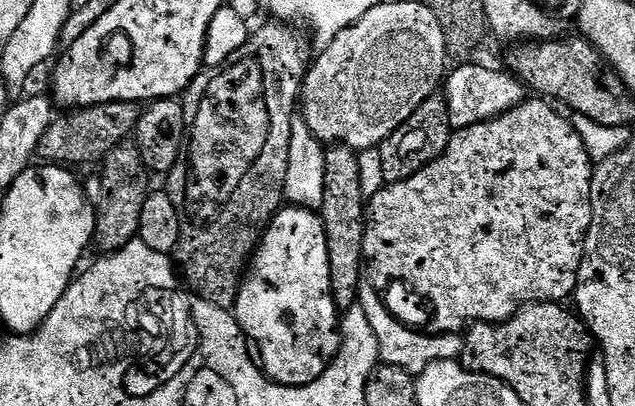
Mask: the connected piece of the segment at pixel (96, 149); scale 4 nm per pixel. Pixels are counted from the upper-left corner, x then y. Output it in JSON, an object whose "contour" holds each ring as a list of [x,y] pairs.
{"contour":[[[110,102],[68,109],[60,113],[41,136],[38,157],[44,163],[58,164],[64,168],[87,166],[90,162],[102,163],[110,150],[117,148],[134,135],[140,113],[141,106],[138,102]]]}

